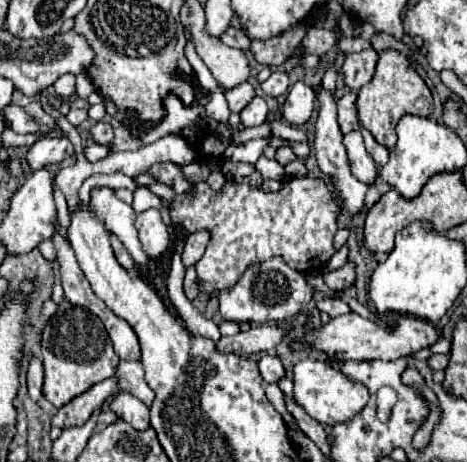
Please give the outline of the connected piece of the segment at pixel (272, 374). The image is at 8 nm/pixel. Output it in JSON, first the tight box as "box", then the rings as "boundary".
{"box":[259,355,285,383],"boundary":[[[265,355],[261,361],[259,361],[259,371],[261,371],[261,377],[267,381],[267,383],[279,383],[283,377],[285,377],[285,367],[283,363],[273,357],[273,355]]]}

